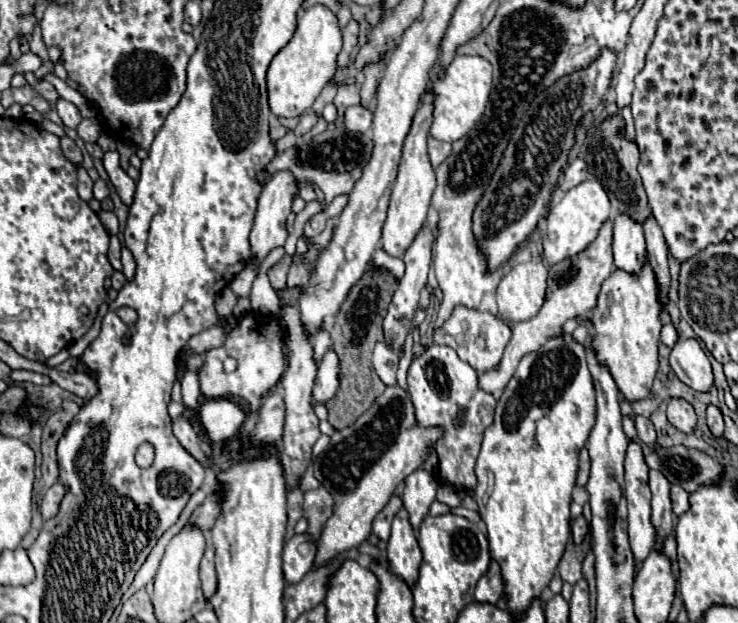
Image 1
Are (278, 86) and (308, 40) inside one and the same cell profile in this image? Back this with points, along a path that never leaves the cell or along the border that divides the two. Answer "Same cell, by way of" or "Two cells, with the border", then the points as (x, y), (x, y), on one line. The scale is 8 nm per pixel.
Same cell, by way of (305, 67)

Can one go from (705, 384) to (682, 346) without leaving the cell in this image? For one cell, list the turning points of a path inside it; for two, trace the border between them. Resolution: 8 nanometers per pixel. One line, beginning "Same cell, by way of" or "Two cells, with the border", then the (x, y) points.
Same cell, by way of (689, 367)

